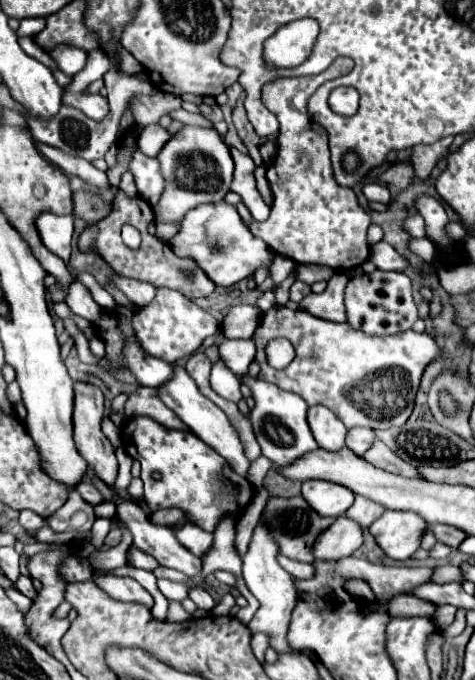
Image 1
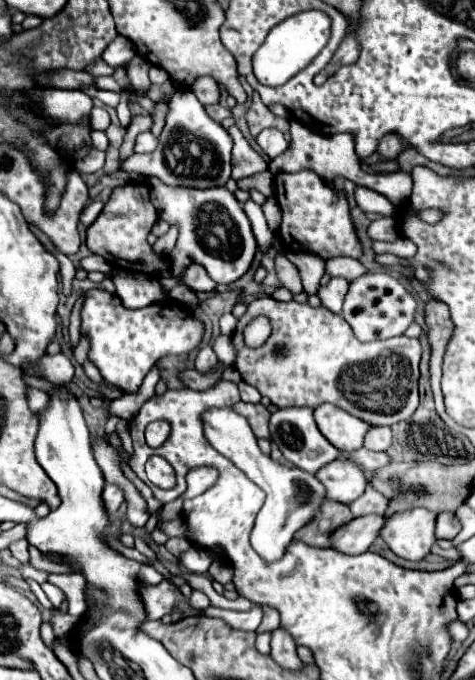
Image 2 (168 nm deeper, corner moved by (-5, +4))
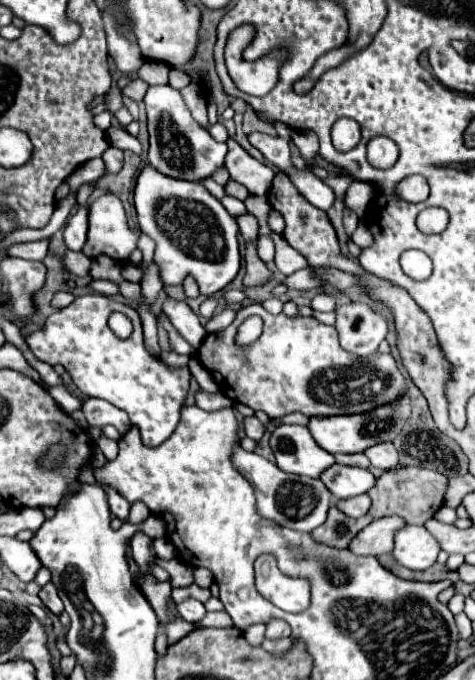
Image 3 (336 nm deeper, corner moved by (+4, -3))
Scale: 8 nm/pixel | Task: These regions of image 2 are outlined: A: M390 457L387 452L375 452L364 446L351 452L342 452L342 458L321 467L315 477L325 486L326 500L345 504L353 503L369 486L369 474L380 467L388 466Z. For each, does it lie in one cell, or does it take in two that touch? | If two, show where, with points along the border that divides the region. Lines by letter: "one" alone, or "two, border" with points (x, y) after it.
A: two, border (342, 458), (347, 457), (356, 462), (368, 475)

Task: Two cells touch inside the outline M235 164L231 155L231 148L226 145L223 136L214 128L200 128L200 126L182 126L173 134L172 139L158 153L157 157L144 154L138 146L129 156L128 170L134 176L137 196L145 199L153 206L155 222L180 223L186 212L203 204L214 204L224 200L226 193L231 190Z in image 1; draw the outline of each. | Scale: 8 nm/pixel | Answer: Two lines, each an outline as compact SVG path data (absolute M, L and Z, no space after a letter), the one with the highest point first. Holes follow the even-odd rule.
M182 126L158 153L165 191L158 204L153 206L155 222L180 223L186 212L203 204L224 200L231 190L235 164L231 148L214 128Z
M137 146L129 156L127 171L134 176L137 196L145 199L150 206L158 204L165 191L165 179L161 174L160 160L144 154Z

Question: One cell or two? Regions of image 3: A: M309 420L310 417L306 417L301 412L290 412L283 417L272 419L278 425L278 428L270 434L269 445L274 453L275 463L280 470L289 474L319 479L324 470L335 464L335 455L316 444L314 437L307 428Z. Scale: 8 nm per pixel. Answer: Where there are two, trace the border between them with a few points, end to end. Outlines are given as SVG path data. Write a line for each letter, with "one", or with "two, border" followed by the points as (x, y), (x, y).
A: two, border (278, 425), (281, 423), (299, 423), (306, 426)

